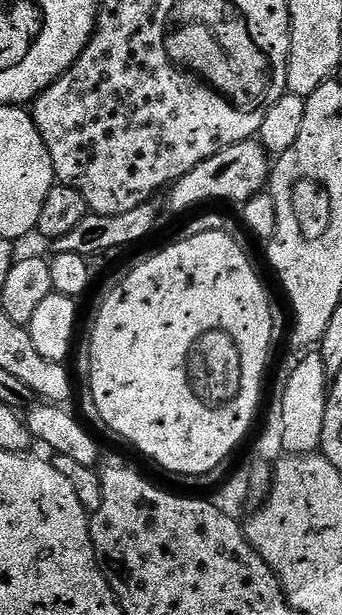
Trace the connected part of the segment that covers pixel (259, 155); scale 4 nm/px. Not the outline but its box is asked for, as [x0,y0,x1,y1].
[168,140,270,214]

